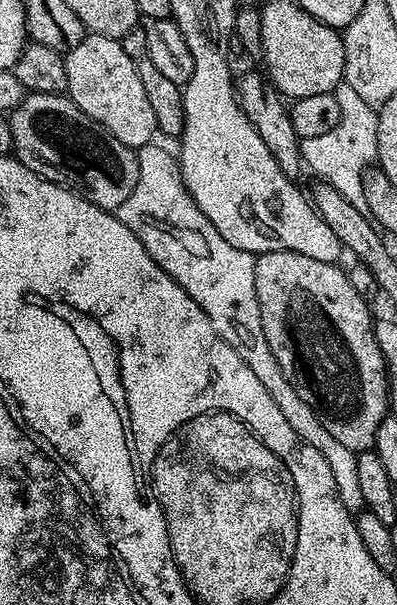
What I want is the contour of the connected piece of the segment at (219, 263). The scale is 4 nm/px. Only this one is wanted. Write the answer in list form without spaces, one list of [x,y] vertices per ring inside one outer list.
[[[157,144],[142,145],[136,150],[139,183],[135,183],[135,191],[131,191],[131,195],[127,195],[127,199],[123,199],[121,206],[116,209],[118,219],[135,234],[139,243],[143,243],[143,247],[147,247],[151,259],[155,259],[155,263],[159,263],[159,267],[163,267],[163,271],[167,271],[167,275],[171,275],[171,279],[175,279],[175,283],[179,283],[179,287],[183,287],[183,291],[187,291],[187,295],[191,295],[191,299],[199,303],[207,319],[211,319],[211,327],[215,327],[218,335],[237,352],[239,359],[243,359],[243,363],[251,367],[253,374],[259,378],[259,383],[267,387],[271,399],[275,399],[279,411],[283,411],[295,435],[299,435],[301,441],[315,447],[315,451],[319,451],[319,455],[327,459],[327,467],[331,467],[331,476],[335,479],[335,491],[343,507],[347,507],[347,511],[354,515],[362,512],[365,504],[363,495],[359,491],[359,474],[355,468],[357,454],[352,449],[343,447],[343,443],[339,443],[339,439],[335,439],[335,435],[331,435],[331,431],[327,431],[327,427],[319,423],[317,413],[301,398],[299,391],[295,391],[295,387],[287,383],[287,375],[283,375],[283,367],[279,367],[275,355],[271,355],[271,347],[267,347],[267,335],[263,335],[263,319],[259,315],[259,299],[255,295],[256,256],[239,247],[231,247],[231,243],[227,243],[227,239],[223,239],[223,235],[219,235],[219,231],[211,227],[207,215],[199,211],[199,207],[185,189],[178,158],[174,154],[172,157],[163,146]]]

